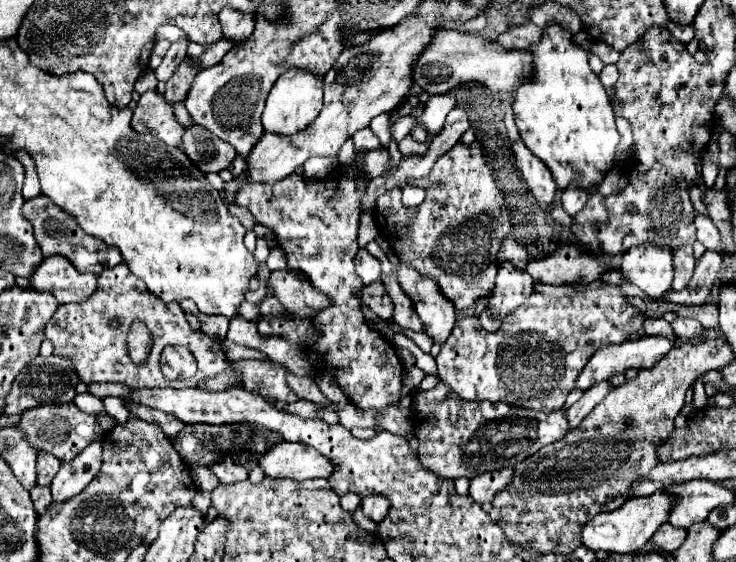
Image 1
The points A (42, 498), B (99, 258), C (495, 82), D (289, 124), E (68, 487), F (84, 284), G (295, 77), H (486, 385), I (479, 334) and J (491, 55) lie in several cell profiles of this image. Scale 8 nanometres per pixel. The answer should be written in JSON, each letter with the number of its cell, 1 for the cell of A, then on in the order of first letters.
{"A":1,"B":2,"C":3,"D":4,"E":5,"F":6,"G":4,"H":7,"I":7,"J":3}

